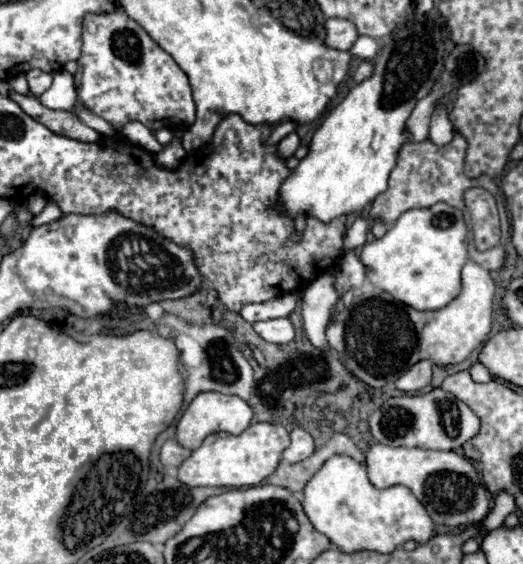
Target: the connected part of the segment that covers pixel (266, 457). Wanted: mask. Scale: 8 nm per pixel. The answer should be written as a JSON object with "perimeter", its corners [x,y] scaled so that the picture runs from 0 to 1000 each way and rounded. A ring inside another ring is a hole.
{"perimeter":[[[516,748],[482,752],[459,773],[405,770],[340,830],[340,851],[356,862],[489,862],[505,848],[520,844],[520,837],[528,837],[535,809],[543,794],[551,794],[551,780],[554,766],[543,755]]]}

